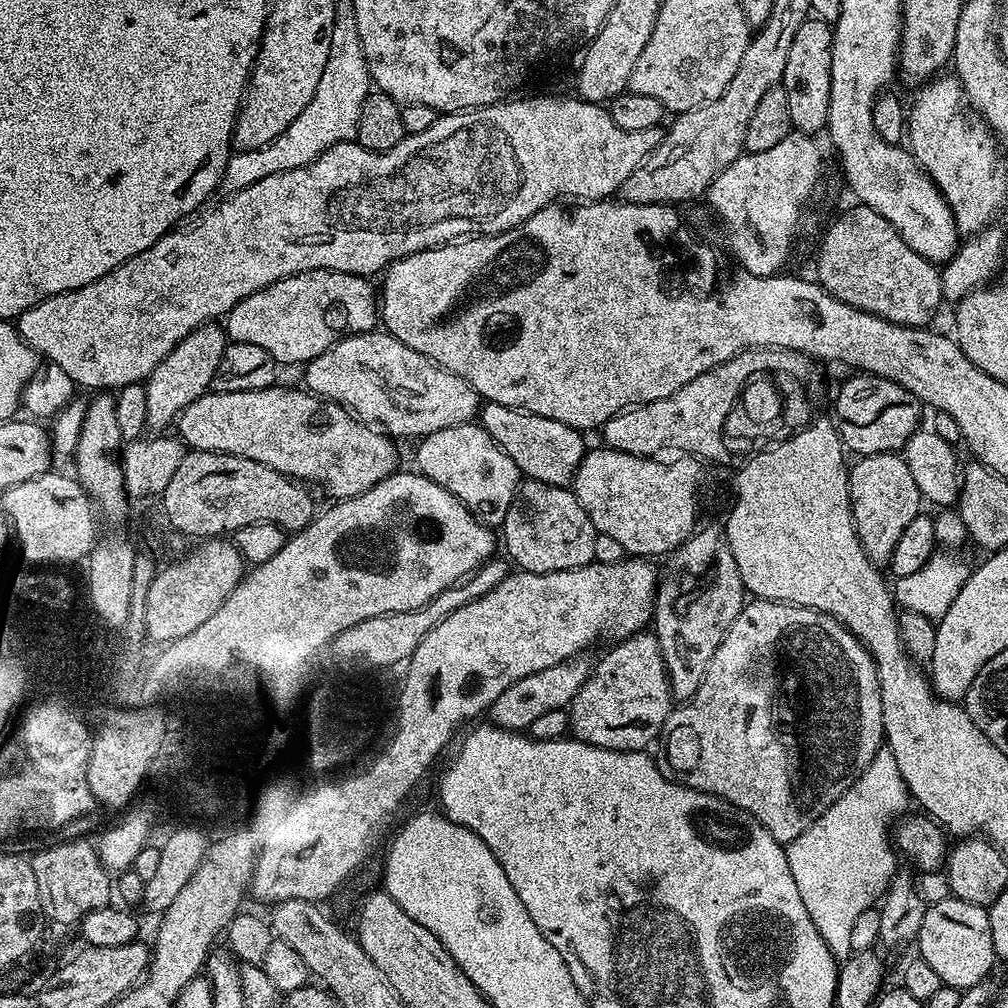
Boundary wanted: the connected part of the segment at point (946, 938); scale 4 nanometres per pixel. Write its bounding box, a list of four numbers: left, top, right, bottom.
[918,898,997,989]

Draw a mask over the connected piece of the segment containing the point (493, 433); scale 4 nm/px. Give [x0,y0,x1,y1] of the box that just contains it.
[478,403,586,488]

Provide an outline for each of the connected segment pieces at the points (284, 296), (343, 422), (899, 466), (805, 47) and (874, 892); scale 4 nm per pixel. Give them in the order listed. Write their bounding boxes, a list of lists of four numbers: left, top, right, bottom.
[[226,268,380,366],[179,387,397,500],[848,452,922,566],[782,18,833,134],[786,746,909,962]]

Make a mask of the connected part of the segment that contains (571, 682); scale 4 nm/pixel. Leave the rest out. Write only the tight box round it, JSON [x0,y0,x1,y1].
[490,658,590,730]

